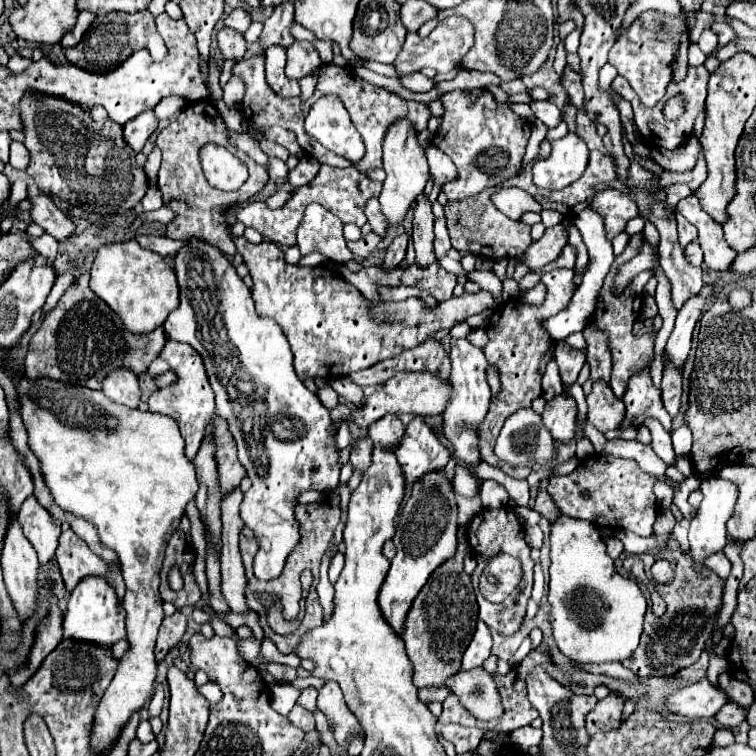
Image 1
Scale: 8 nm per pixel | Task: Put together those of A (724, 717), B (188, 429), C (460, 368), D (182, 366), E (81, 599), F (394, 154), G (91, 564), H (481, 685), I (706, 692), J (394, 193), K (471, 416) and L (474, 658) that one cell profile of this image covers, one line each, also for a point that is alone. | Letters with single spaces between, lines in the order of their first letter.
A
B D
C K
E
F J
G
H
I
L

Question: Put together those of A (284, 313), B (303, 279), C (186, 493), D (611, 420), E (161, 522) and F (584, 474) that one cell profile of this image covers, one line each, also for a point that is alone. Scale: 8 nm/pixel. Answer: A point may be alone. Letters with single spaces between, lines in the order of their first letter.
A B
C E
D
F

